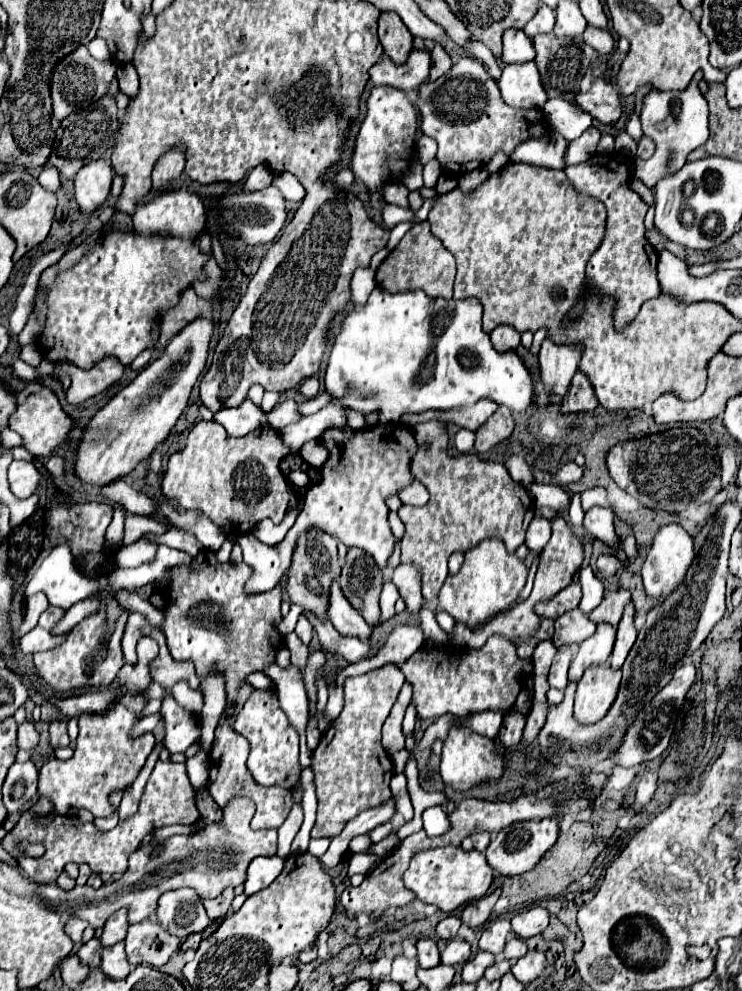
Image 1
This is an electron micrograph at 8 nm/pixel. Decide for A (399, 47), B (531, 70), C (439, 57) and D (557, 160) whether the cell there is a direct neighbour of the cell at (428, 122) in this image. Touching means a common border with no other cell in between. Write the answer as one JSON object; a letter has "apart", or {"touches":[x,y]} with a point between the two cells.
{"A":"apart","B":{"touches":[504,100]},"C":{"touches":[441,75]},"D":{"touches":[518,144]}}

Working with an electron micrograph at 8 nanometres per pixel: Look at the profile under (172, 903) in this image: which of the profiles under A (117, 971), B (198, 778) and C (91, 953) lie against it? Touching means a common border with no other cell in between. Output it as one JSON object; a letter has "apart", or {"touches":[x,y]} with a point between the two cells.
{"A":"apart","B":"apart","C":"apart"}

